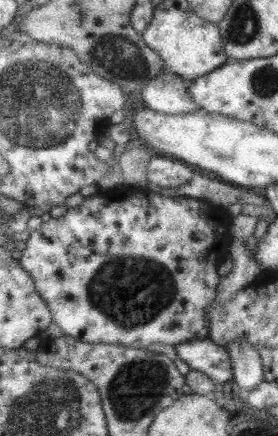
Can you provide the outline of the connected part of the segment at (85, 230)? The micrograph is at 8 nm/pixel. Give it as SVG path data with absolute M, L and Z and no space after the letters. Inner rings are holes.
M120 188L103 192L98 190L95 194L83 197L81 204L74 208L68 208L64 215L52 217L46 223L40 224L37 230L29 232L18 263L33 279L36 291L50 310L51 322L58 325L64 335L88 343L120 344L131 348L146 347L149 343L173 346L189 339L204 339L208 332L207 311L215 299L220 277L217 272L217 263L219 259L228 254L229 225L233 212L231 208L215 206L206 200L178 195L170 197L147 189Z

